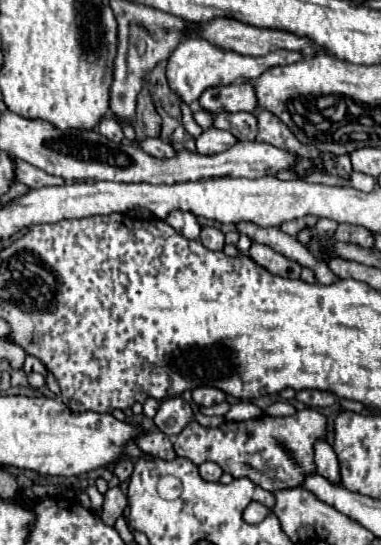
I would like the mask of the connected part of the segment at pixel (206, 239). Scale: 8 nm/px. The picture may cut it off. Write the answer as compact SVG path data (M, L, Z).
M203 227L201 231L201 243L211 251L223 251L225 247L225 235L215 227Z

